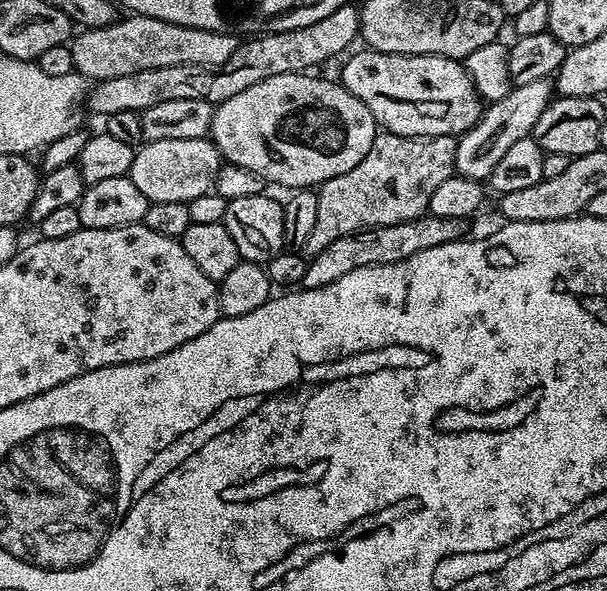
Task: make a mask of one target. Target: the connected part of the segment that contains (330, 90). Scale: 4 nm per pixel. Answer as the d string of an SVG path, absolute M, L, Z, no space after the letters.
M293 73L291 75L271 75L254 85L250 85L246 89L229 94L227 97L224 97L224 100L220 104L217 102L212 117L210 138L214 146L219 149L221 156L227 162L238 165L242 169L250 169L255 175L259 175L265 184L272 185L272 183L277 183L280 187L288 187L287 189L312 189L326 182L328 178L338 177L340 174L354 169L366 157L366 153L370 152L371 143L378 132L376 118L372 116L370 109L366 109L366 105L362 105L362 101L358 101L358 97L354 97L354 93L350 93L344 87L343 83L339 81L331 83L328 79L315 79L312 75L315 74Z

